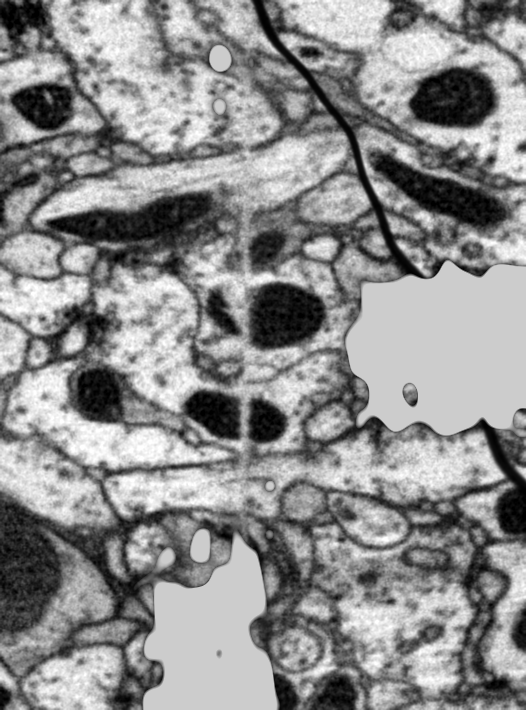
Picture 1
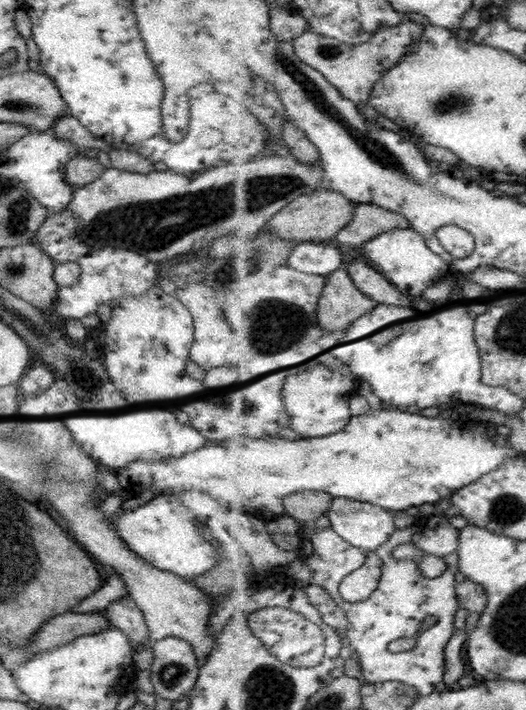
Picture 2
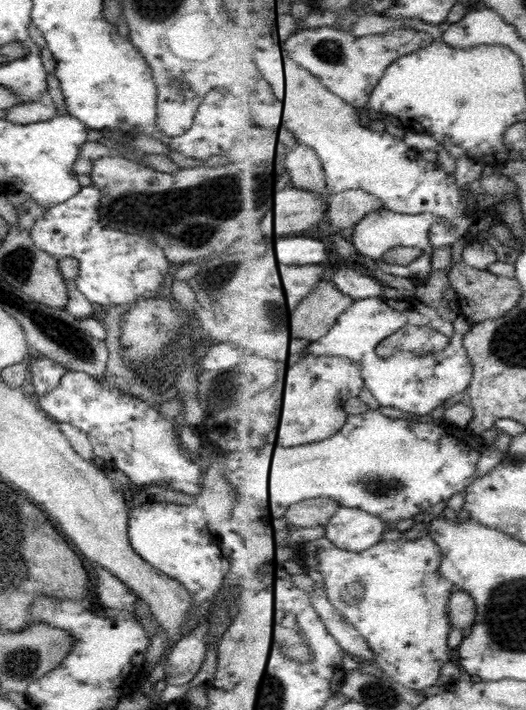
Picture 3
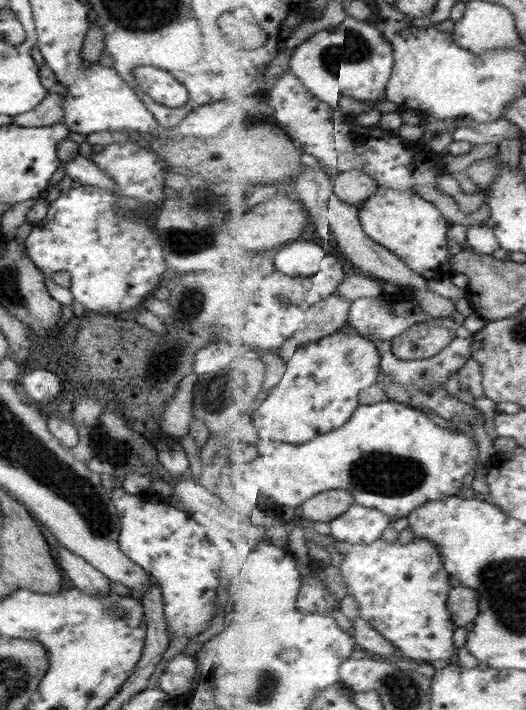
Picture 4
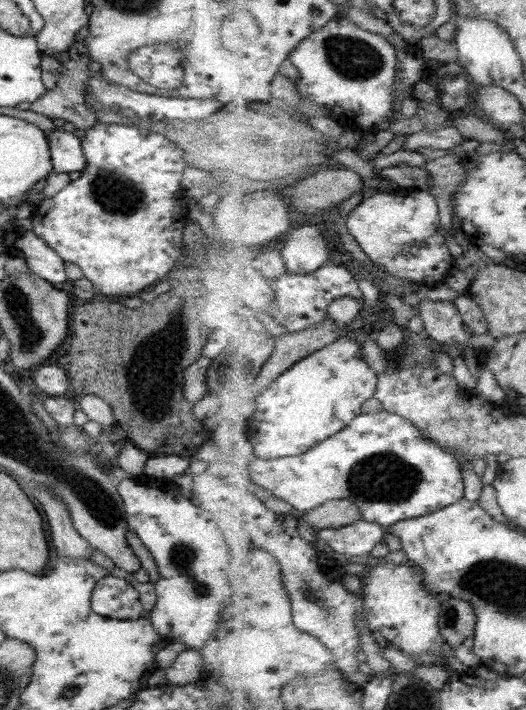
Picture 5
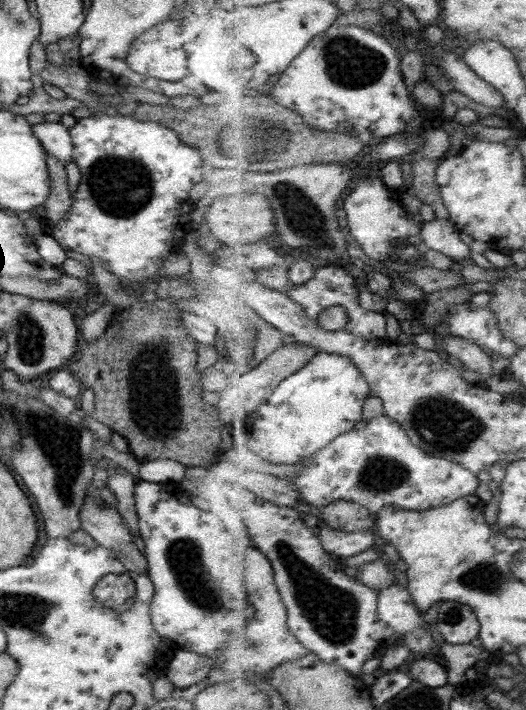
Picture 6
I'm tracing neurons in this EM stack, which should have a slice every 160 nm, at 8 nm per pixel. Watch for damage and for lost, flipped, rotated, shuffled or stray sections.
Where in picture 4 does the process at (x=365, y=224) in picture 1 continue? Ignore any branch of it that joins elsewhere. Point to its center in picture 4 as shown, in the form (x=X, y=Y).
(x=353, y=187)

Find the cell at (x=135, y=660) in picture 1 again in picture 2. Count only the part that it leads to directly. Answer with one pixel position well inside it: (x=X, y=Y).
(x=122, y=613)

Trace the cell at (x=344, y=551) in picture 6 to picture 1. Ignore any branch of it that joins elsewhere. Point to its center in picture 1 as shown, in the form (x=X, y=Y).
(x=376, y=525)

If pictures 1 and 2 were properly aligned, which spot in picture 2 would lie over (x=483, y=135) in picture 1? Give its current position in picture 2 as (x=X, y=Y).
(x=492, y=141)

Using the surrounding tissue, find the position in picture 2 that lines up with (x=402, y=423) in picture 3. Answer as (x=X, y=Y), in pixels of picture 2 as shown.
(x=406, y=415)

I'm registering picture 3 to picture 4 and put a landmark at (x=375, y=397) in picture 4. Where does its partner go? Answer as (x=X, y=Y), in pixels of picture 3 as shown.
(x=366, y=406)

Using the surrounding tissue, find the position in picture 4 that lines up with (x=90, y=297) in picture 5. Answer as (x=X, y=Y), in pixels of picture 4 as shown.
(x=88, y=306)

